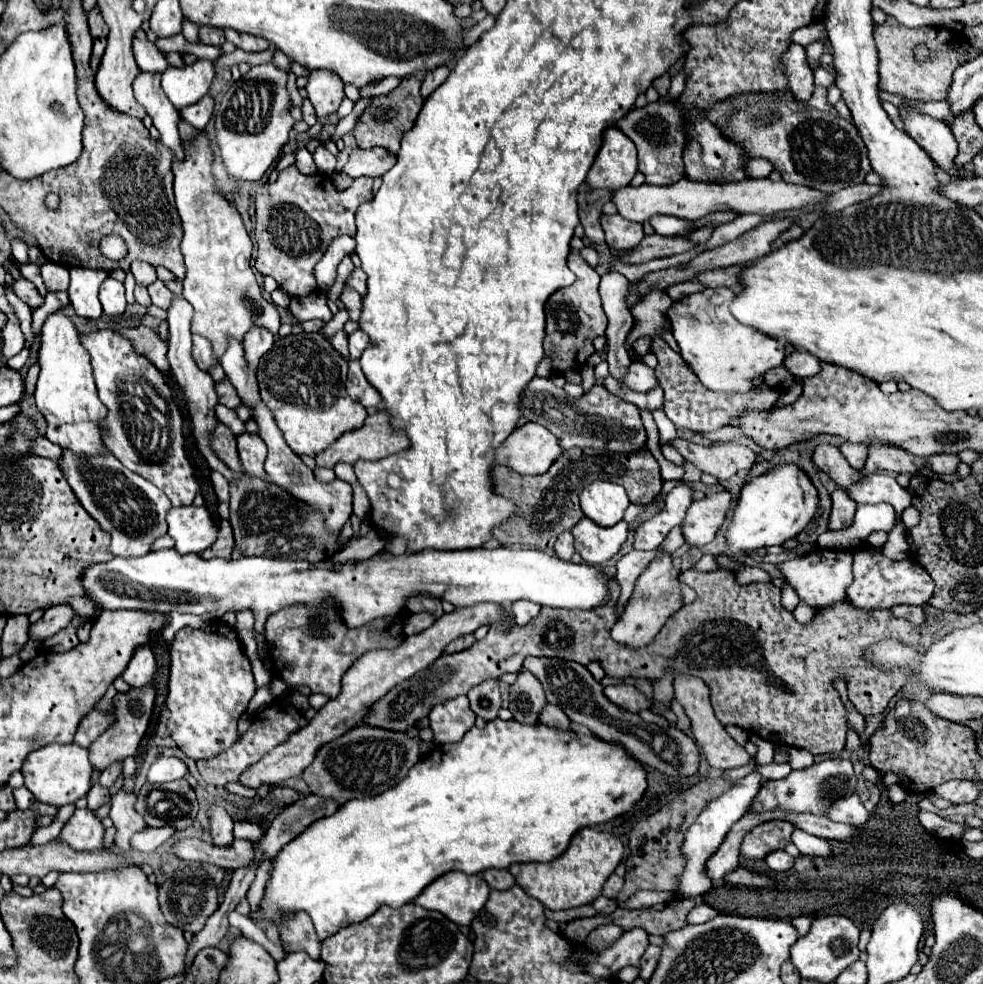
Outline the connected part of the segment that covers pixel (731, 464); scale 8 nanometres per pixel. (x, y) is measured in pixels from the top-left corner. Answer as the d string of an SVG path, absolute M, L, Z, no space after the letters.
M672 439L670 445L700 471L718 477L720 481L730 479L740 469L750 469L756 461L752 449L742 447L738 443L722 443L722 445L696 445L684 439Z

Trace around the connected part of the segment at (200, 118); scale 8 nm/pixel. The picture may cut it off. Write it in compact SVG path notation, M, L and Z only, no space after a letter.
M206 95L206 97L204 97L202 101L198 101L196 105L184 109L184 113L180 113L180 115L182 115L182 119L184 119L186 123L190 123L192 127L196 127L196 129L200 131L200 129L204 129L206 123L210 121L212 109L214 109L214 99L212 99L210 95Z

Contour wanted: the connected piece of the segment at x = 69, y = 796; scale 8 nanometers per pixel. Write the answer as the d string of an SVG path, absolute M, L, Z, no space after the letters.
M50 743L40 747L38 751L32 751L26 761L24 761L24 785L34 793L36 801L40 803L50 803L56 807L68 805L68 803L76 803L78 799L86 797L90 791L90 777L92 777L92 763L88 759L88 749L76 745L76 743L68 743L68 745L60 745L60 743Z

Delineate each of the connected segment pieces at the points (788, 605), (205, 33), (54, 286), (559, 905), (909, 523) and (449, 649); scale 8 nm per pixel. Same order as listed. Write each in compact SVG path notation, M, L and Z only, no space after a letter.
M784 581L784 587L782 587L782 607L788 609L788 611L792 611L798 605L798 601L800 601L798 593L790 587L788 581Z
M206 25L206 27L200 27L200 41L208 43L208 45L218 45L220 47L224 43L224 33L218 27Z
M44 263L40 267L42 279L46 283L48 291L66 291L68 289L68 269L64 269L54 263Z
M584 827L572 837L570 847L554 861L514 863L510 867L510 873L516 877L516 883L530 897L538 899L546 909L560 911L560 909L588 905L596 897L600 897L606 879L616 871L622 857L624 857L624 845L618 837L604 833L604 831L596 831L592 827Z
M911 505L903 511L901 518L909 530L920 522L920 512Z
M464 635L464 637L458 637L458 639L454 639L452 643L448 643L446 647L444 647L444 655L452 655L452 653L458 653L458 651L462 651L462 649L468 649L472 643L474 643L476 639L474 639L474 635Z

